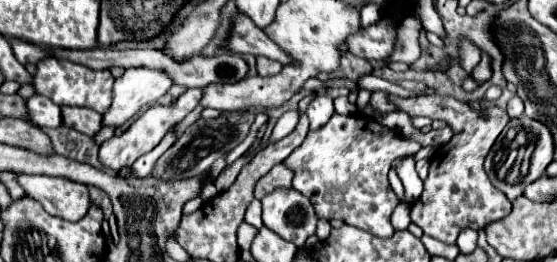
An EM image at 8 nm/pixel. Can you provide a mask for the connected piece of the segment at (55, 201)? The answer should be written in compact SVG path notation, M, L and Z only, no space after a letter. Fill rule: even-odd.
M18 174L18 182L28 196L32 196L44 206L50 216L78 222L86 216L90 208L90 192L86 184L78 184L66 178L28 174Z

